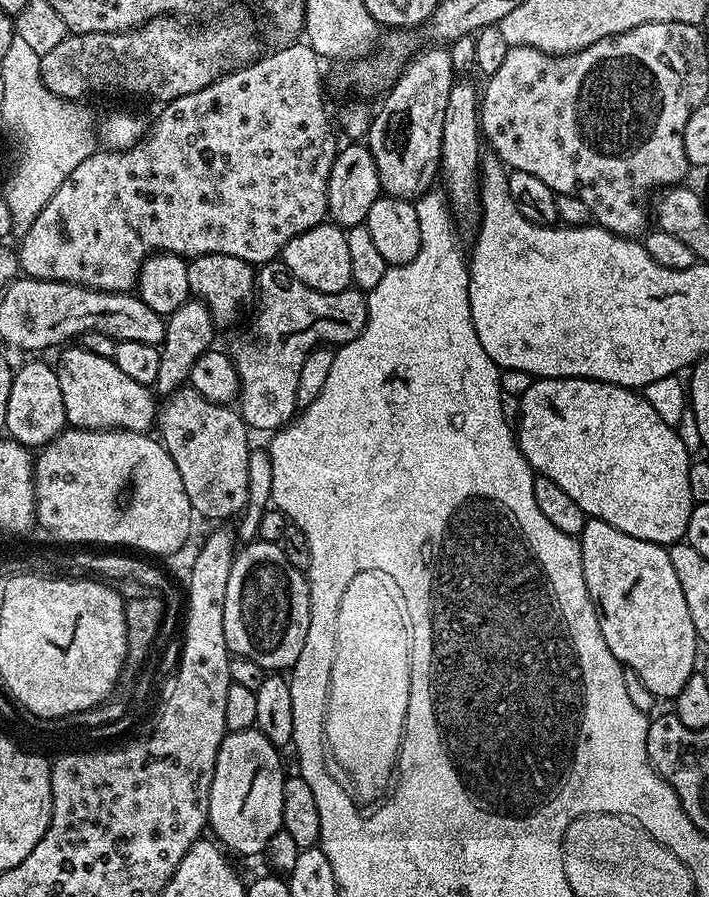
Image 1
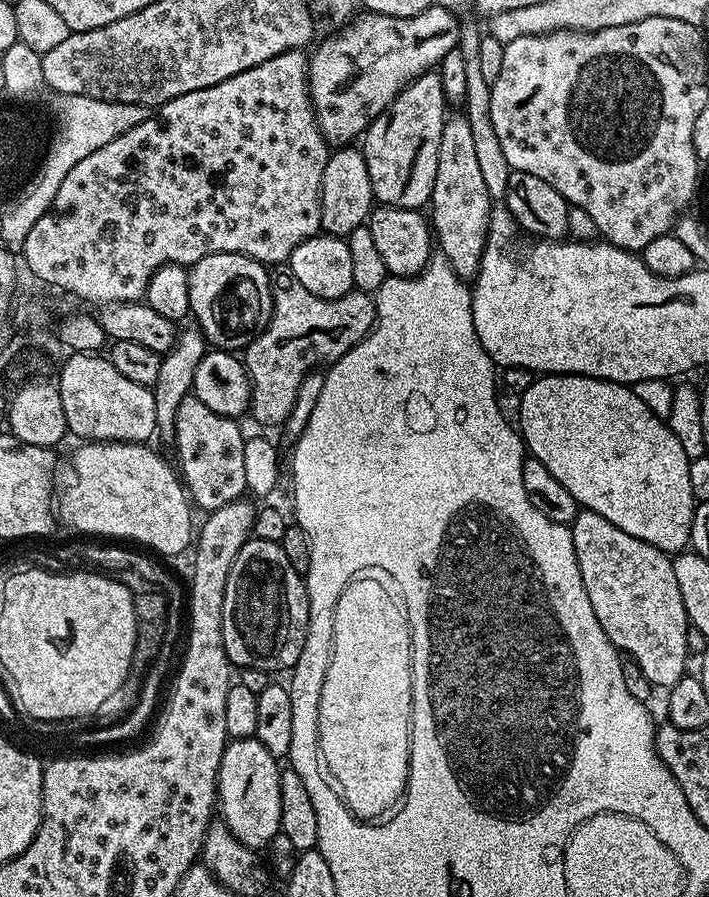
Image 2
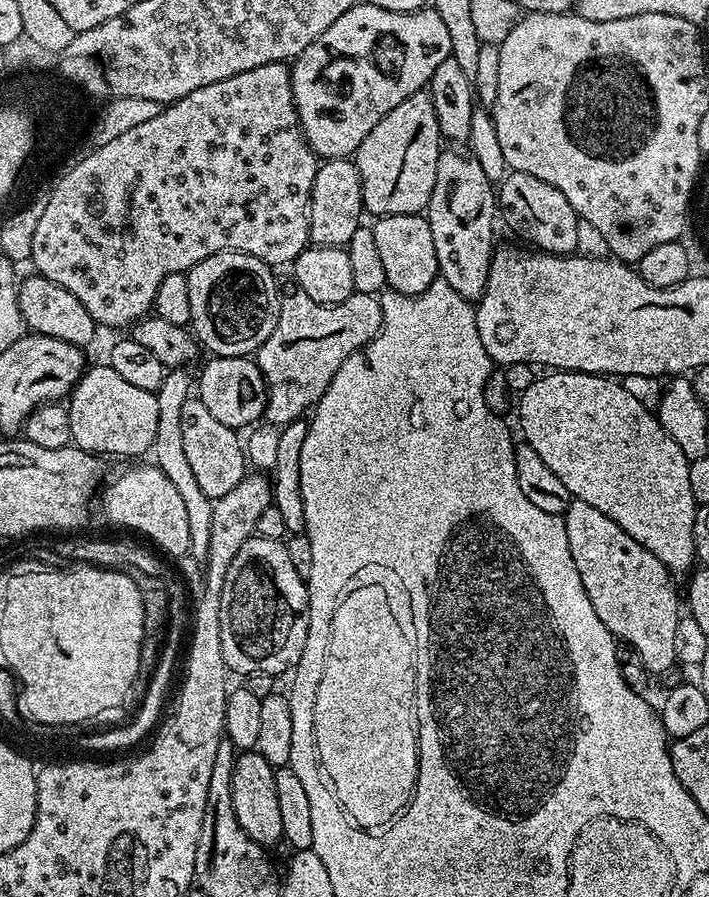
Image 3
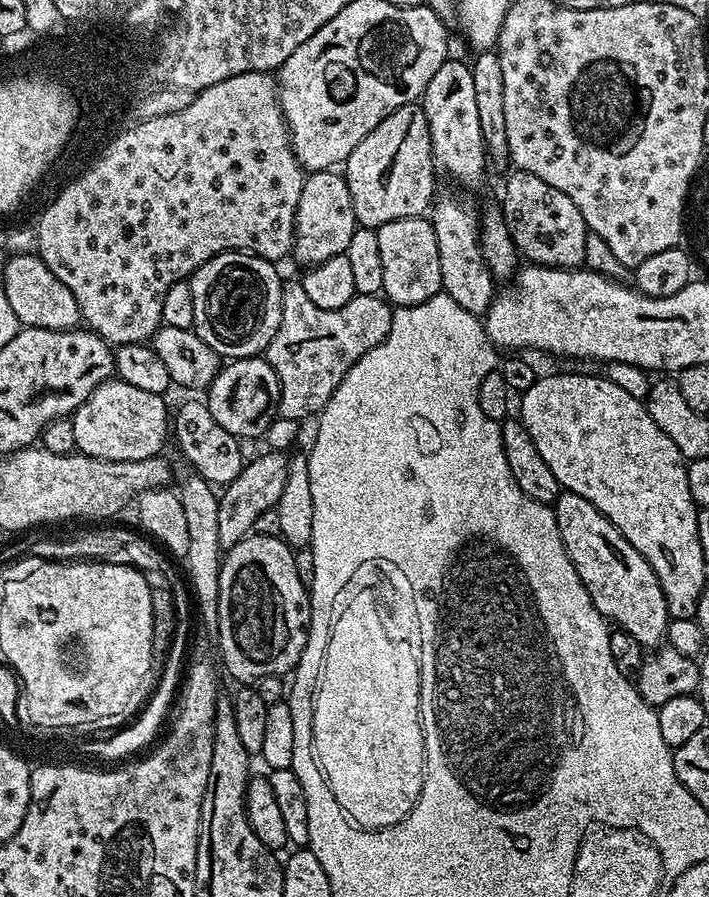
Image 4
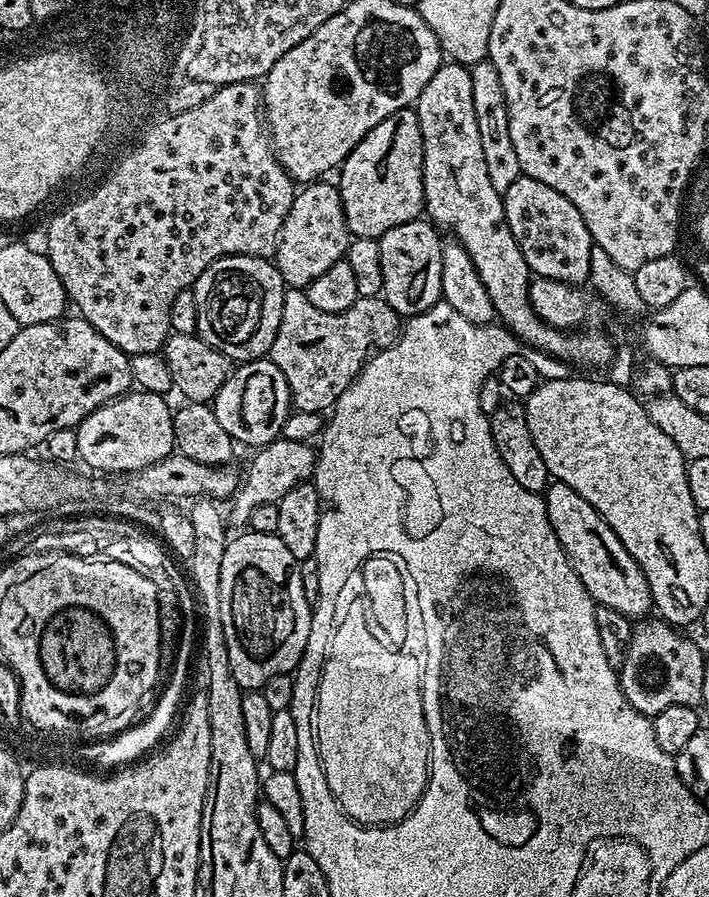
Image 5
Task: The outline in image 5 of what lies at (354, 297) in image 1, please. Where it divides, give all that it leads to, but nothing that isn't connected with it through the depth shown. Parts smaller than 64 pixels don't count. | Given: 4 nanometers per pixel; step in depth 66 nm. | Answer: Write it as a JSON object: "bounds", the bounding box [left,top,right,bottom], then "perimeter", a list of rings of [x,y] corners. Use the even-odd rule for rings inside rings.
{"bounds":[270,288,402,413],"perimeter":[[[288,288],[282,302],[282,322],[272,343],[270,359],[278,370],[282,370],[282,374],[286,374],[295,411],[327,413],[338,397],[356,381],[368,359],[396,343],[401,327],[402,317],[380,296],[362,296],[354,302],[354,306],[350,306],[350,310],[326,314],[310,303],[305,289]]]}

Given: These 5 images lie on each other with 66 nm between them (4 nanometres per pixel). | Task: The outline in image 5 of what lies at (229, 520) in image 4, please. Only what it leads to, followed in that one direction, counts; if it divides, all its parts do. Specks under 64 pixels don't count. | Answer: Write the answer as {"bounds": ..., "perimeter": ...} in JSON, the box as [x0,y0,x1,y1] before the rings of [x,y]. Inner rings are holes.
{"bounds":[230,438,317,526],"perimeter":[[[283,438],[265,444],[263,448],[255,449],[253,456],[256,457],[249,462],[248,469],[243,469],[240,484],[236,487],[234,495],[230,497],[230,505],[232,504],[231,523],[233,525],[235,525],[234,523],[241,524],[240,526],[247,525],[250,514],[258,506],[277,503],[294,487],[304,481],[311,481],[316,471],[317,455],[317,449],[311,443]]]}

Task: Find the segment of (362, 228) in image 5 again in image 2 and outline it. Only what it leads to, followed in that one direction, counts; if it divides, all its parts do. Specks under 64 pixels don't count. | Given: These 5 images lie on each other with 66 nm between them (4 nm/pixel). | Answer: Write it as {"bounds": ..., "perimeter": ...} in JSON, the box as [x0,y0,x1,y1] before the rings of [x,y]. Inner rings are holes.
{"bounds":[362,71,446,210],"perimeter":[[[439,71],[423,72],[414,82],[407,84],[397,94],[394,103],[368,127],[362,137],[362,151],[366,158],[366,170],[370,170],[370,186],[377,205],[420,210],[431,201],[434,178],[438,174],[438,146],[442,142],[446,119],[444,108],[446,109],[446,101]]]}

